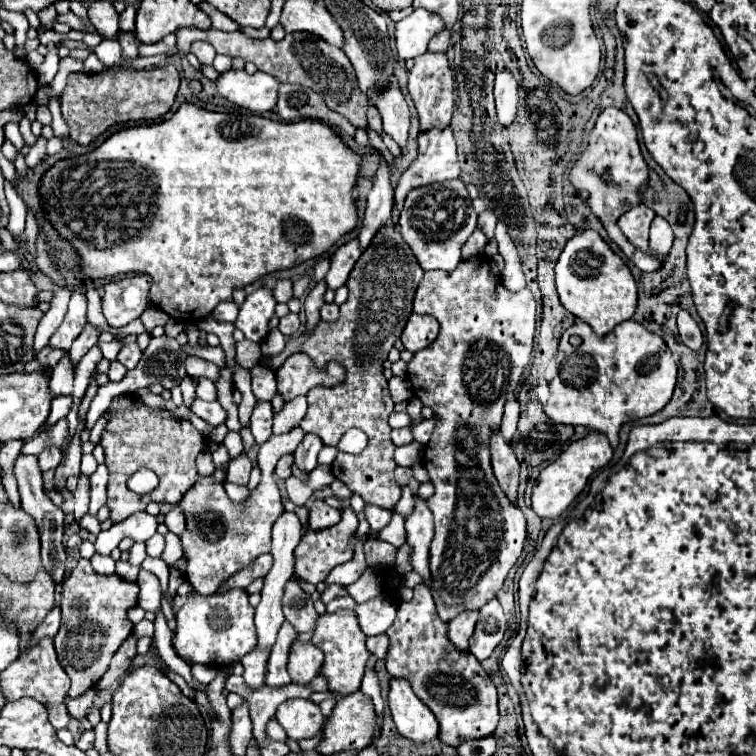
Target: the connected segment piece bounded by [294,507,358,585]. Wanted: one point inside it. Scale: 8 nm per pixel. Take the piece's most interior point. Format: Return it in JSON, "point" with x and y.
{"point":[319,552]}

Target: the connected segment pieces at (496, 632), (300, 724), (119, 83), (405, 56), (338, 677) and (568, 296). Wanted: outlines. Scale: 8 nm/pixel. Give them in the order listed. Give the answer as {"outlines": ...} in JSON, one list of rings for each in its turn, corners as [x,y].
{"outlines":[[[[498,599],[488,601],[480,609],[480,619],[476,623],[474,635],[470,637],[470,651],[478,661],[484,661],[490,657],[490,653],[496,649],[496,645],[502,641],[506,631],[506,615]]],[[[310,699],[284,701],[276,711],[276,719],[284,727],[286,735],[296,741],[314,737],[324,725],[320,707]]],[[[172,63],[142,71],[130,67],[112,67],[98,75],[70,73],[68,85],[60,99],[62,115],[70,129],[70,139],[80,145],[90,145],[100,133],[116,123],[158,119],[170,111],[178,85],[180,75],[176,77],[176,67]]],[[[414,9],[412,15],[396,23],[396,49],[402,61],[414,59],[426,53],[426,47],[434,35],[446,29],[446,23],[436,13],[426,9]]],[[[338,609],[334,613],[324,613],[318,619],[312,643],[324,653],[324,663],[320,669],[320,675],[324,675],[328,679],[328,687],[334,693],[354,693],[360,689],[360,681],[362,681],[362,673],[366,669],[366,661],[368,661],[368,649],[366,649],[366,635],[362,633],[360,625],[358,625],[358,617],[352,609]]],[[[578,231],[560,253],[556,263],[556,287],[562,305],[586,321],[596,335],[610,333],[618,323],[632,319],[636,311],[636,281],[626,263],[610,249],[610,245],[598,235],[598,231]]]]}

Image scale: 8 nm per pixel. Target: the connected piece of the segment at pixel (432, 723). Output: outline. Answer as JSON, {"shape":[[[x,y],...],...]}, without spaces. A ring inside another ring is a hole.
{"shape":[[[406,679],[390,681],[388,705],[398,733],[414,743],[426,743],[438,739],[440,727],[434,713],[414,695]]]}

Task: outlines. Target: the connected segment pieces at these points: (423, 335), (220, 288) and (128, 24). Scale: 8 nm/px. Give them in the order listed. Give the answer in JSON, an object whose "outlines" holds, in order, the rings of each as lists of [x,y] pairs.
{"outlines":[[[[412,313],[404,331],[402,331],[402,343],[408,351],[416,353],[420,349],[426,349],[432,345],[432,341],[438,337],[438,321],[430,315],[416,315]]],[[[182,103],[182,105],[178,107],[178,111],[176,111],[170,119],[166,119],[166,121],[162,121],[162,123],[136,125],[136,127],[120,129],[120,131],[112,133],[112,135],[110,135],[102,145],[98,145],[94,151],[90,151],[90,153],[86,153],[86,155],[66,157],[66,159],[56,161],[56,163],[54,163],[54,165],[42,175],[38,193],[40,193],[42,211],[44,211],[46,219],[52,223],[52,227],[58,231],[58,235],[60,235],[62,239],[66,239],[66,241],[74,247],[74,251],[76,251],[76,255],[78,255],[78,271],[80,271],[86,279],[110,279],[110,277],[120,275],[120,273],[146,273],[146,275],[152,277],[152,285],[150,285],[150,303],[152,303],[152,305],[156,305],[158,309],[162,309],[164,313],[168,313],[168,315],[174,317],[174,319],[188,319],[188,317],[194,317],[194,321],[200,321],[202,317],[210,315],[210,313],[216,309],[218,303],[222,303],[222,301],[230,301],[234,289],[244,289],[246,285],[254,283],[256,279],[260,279],[260,277],[266,275],[266,273],[272,273],[272,271],[278,271],[278,269],[288,269],[288,267],[294,267],[296,263],[302,263],[302,261],[308,261],[308,259],[312,259],[312,257],[318,257],[318,255],[326,253],[326,251],[328,251],[328,249],[330,249],[330,247],[332,247],[332,245],[334,245],[344,233],[352,231],[352,229],[356,227],[358,215],[356,215],[356,205],[354,205],[354,197],[352,197],[350,191],[352,191],[352,187],[354,187],[354,183],[356,183],[358,169],[360,169],[360,155],[352,153],[352,151],[340,141],[340,137],[338,137],[328,125],[324,125],[324,123],[310,121],[310,119],[306,119],[306,121],[298,121],[298,123],[276,123],[276,121],[264,119],[264,117],[260,117],[260,115],[212,113],[212,111],[206,111],[206,109],[196,107],[196,105],[192,105],[192,103]]],[[[126,5],[126,9],[120,13],[120,31],[134,31],[134,19],[136,5]]]]}

